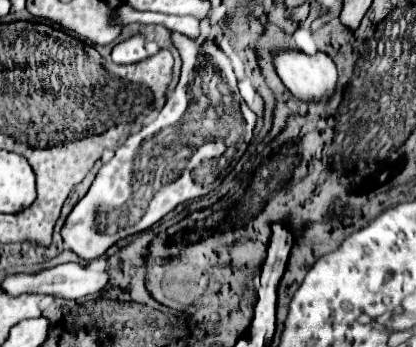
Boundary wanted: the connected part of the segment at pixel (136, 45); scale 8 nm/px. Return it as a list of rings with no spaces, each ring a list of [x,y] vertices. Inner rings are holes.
[[[134,35],[128,37],[126,41],[118,43],[112,51],[112,61],[120,63],[120,65],[132,65],[132,63],[140,63],[144,59],[148,59],[148,51],[144,49],[144,37],[142,35]]]

